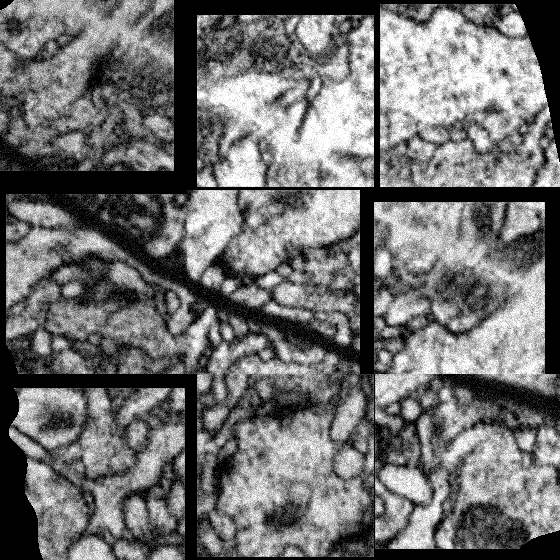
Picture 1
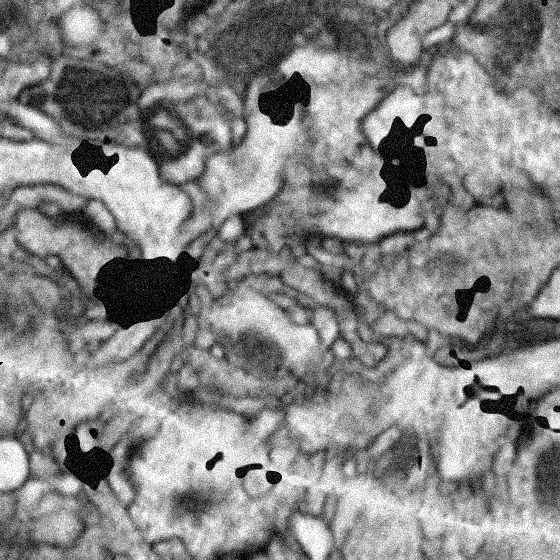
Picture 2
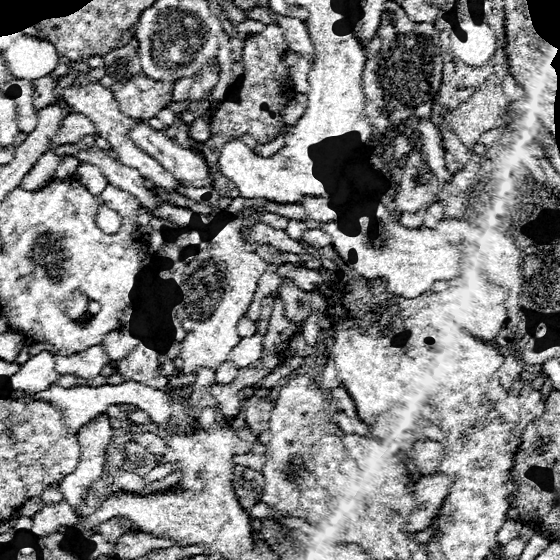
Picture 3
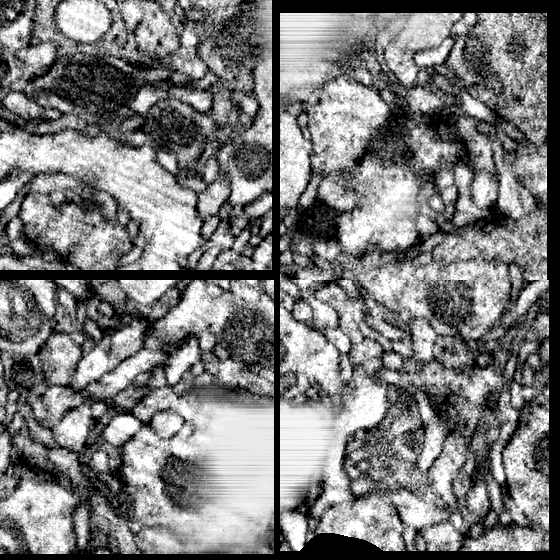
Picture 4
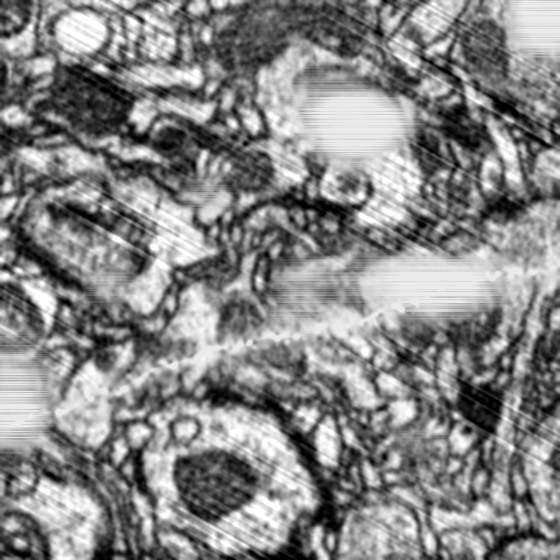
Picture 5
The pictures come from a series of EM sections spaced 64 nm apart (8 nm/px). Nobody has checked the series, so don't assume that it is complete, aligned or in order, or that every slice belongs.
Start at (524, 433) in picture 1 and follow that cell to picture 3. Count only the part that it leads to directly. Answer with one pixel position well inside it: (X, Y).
(52, 495)

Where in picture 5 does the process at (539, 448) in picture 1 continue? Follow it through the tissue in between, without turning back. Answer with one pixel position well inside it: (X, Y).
(469, 552)

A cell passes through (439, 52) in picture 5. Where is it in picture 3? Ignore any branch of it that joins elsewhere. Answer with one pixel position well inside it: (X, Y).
(557, 375)

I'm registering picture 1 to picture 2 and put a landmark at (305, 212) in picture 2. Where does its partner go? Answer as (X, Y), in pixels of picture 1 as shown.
(276, 230)

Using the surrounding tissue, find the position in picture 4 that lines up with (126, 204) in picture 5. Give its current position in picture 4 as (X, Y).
(128, 192)

